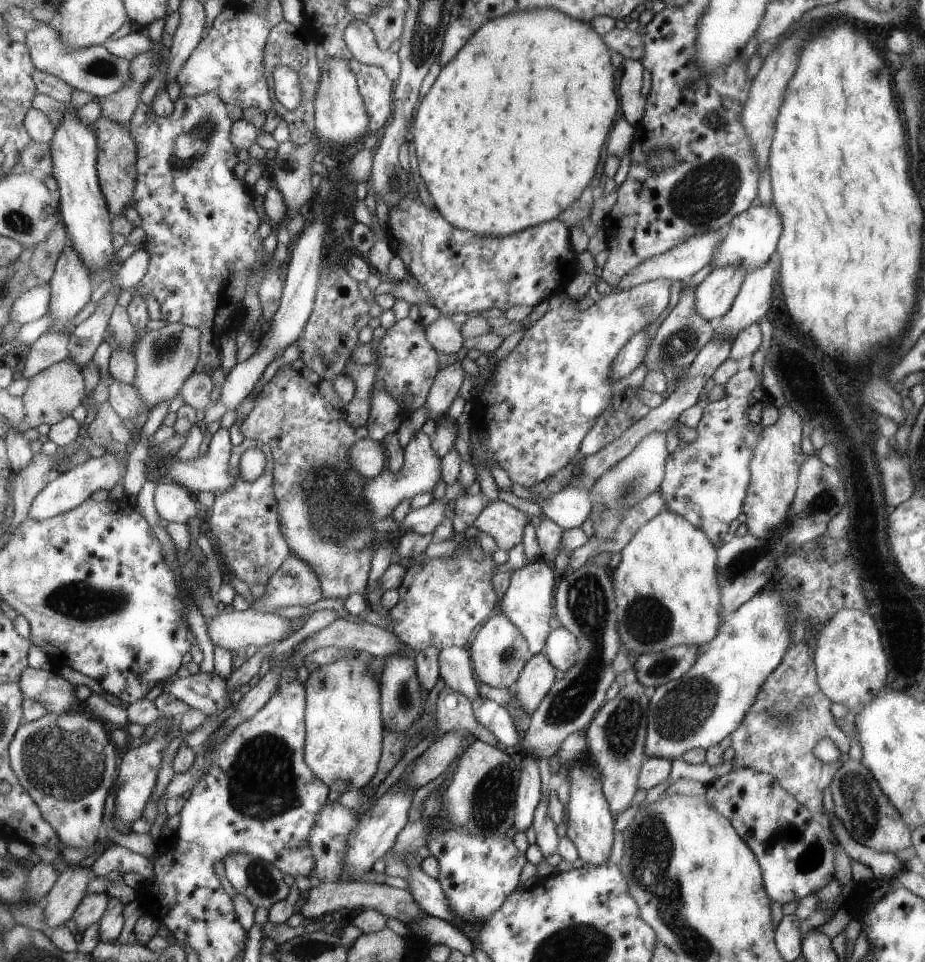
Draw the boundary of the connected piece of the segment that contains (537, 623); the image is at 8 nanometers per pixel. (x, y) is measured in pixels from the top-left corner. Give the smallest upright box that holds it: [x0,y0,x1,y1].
[497,560,557,657]

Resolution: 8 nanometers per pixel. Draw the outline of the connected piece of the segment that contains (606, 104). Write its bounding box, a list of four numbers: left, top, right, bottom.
[410,7,621,238]

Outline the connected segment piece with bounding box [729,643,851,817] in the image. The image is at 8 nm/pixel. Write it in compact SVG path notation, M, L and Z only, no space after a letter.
M807 643L787 649L782 662L762 684L755 704L729 734L734 750L731 769L745 767L769 773L799 805L822 817L821 792L843 763L839 760L824 763L813 756L811 749L817 740L825 737L833 741L840 753L847 753L851 742L835 726L832 702L819 688L811 649L812 644Z

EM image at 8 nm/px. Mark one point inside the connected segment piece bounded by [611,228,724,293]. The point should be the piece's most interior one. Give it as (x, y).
(679, 263)

